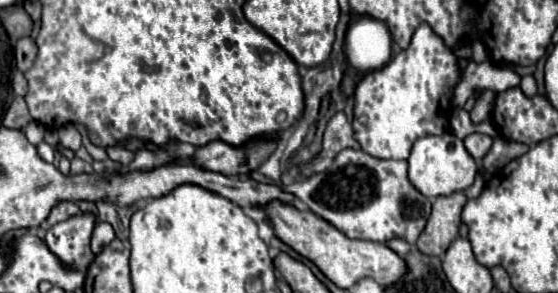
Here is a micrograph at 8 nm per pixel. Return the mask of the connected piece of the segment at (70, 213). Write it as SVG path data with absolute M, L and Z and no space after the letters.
M60 203L58 207L52 209L50 217L46 219L46 227L52 227L60 221L66 221L68 217L74 217L74 215L80 215L80 207L76 203Z

